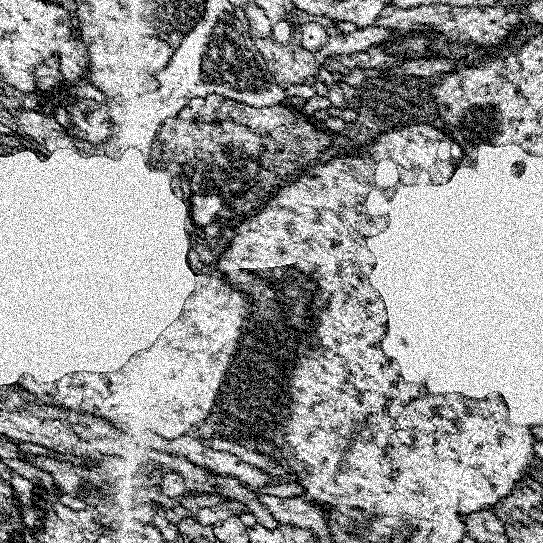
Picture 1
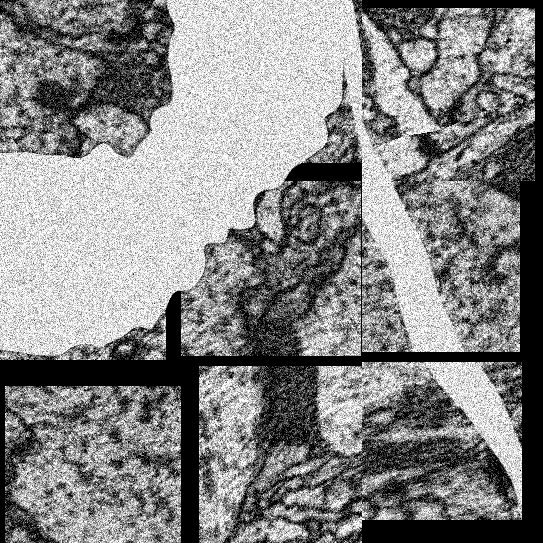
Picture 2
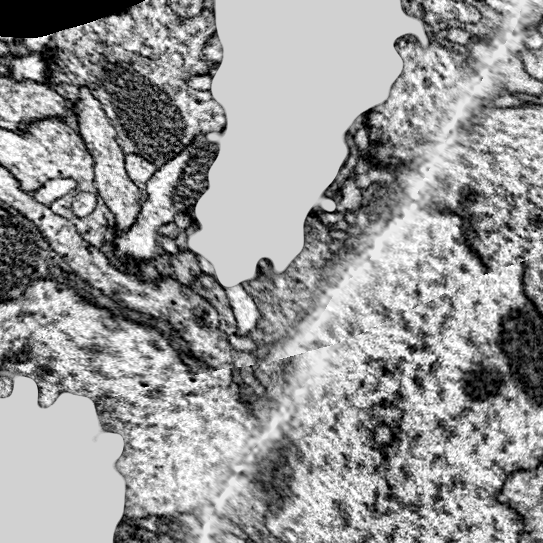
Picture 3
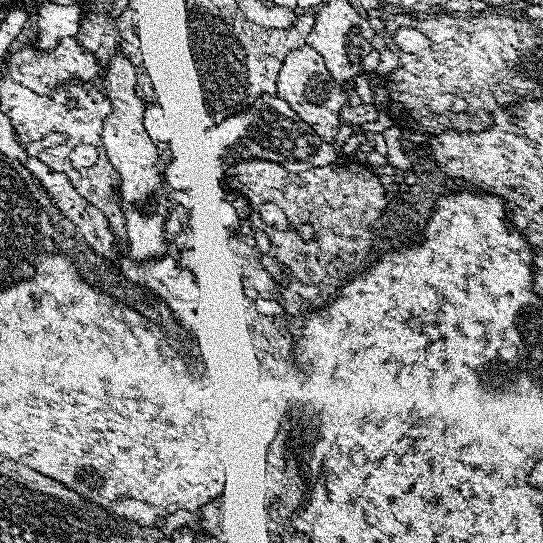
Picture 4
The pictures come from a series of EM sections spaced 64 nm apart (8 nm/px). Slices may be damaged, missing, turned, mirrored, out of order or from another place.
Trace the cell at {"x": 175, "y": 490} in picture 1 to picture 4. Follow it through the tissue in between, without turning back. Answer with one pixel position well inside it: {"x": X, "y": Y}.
{"x": 183, "y": 539}

